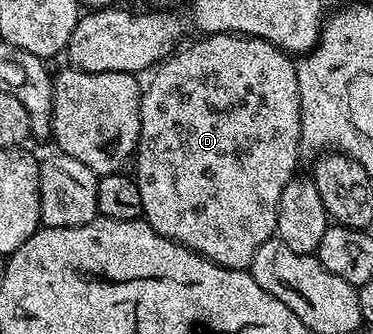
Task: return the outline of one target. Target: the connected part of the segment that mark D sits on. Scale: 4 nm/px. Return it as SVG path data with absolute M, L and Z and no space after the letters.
M208 35L199 40L199 43L194 43L191 47L183 46L169 59L159 63L153 74L149 76L150 84L145 84L142 92L140 137L136 152L136 163L138 159L136 178L140 185L142 214L145 222L149 223L156 233L182 243L197 255L203 255L220 267L231 267L241 271L249 268L252 257L256 257L256 249L260 249L264 241L275 238L278 229L280 193L284 193L284 185L288 185L290 178L299 170L298 151L300 152L302 147L302 122L300 121L302 110L298 69L295 60L287 52L251 35Z

